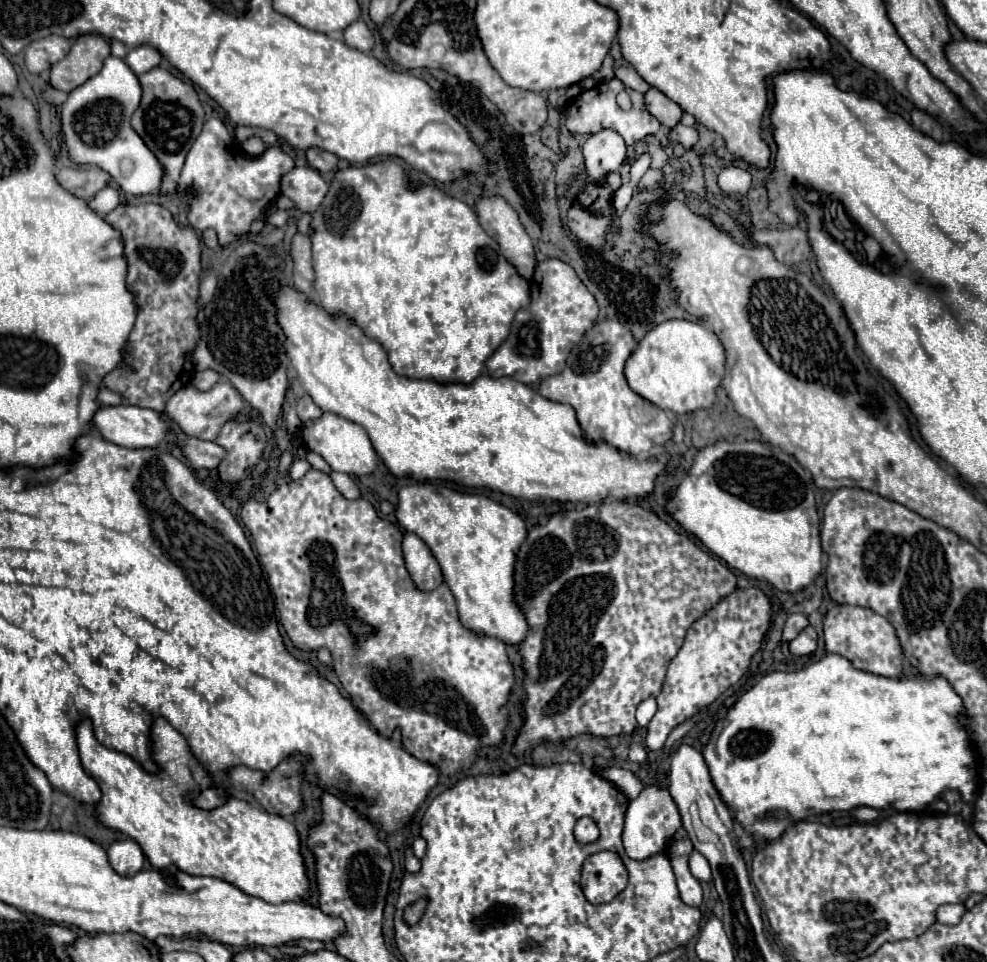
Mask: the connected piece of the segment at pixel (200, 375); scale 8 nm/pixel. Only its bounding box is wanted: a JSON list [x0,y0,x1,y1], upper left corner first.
[192,371,222,391]

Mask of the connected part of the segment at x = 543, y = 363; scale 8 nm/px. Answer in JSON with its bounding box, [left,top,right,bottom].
[486,259,600,385]

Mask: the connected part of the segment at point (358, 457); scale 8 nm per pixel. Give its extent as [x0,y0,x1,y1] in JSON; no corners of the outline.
[300,411,378,475]

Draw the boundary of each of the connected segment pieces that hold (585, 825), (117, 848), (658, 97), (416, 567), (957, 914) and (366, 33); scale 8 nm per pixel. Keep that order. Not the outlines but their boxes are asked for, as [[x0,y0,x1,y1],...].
[[574,817,598,843],[108,839,144,875],[644,87,682,127],[402,535,442,591],[936,903,966,925],[344,21,374,53]]

